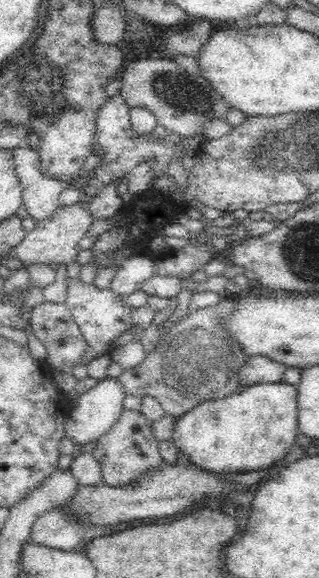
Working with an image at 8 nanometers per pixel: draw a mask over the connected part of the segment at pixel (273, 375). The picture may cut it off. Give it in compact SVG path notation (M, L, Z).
M250 356L246 363L236 372L241 388L259 383L276 383L281 380L285 364L275 362L266 356Z

